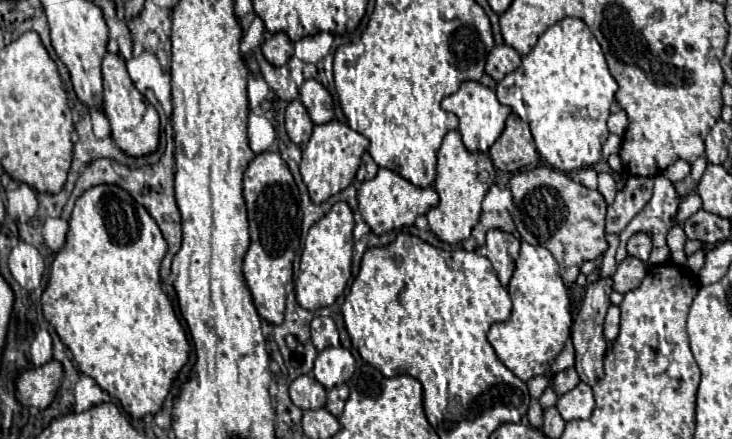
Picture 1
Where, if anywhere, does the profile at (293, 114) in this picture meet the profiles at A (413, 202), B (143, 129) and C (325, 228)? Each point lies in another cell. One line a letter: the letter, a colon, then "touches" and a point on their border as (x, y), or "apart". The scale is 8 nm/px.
A: apart
B: apart
C: apart

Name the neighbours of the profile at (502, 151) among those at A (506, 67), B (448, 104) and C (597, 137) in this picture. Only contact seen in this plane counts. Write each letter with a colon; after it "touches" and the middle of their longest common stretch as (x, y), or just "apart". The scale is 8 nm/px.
A: apart
B: touches (500, 135)
C: touches (530, 133)

